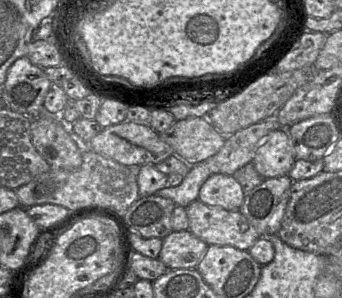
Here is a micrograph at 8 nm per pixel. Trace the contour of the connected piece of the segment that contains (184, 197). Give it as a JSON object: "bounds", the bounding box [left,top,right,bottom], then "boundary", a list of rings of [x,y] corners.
{"bounds":[154,161,211,207],"boundary":[[[205,161],[193,165],[185,175],[183,181],[175,187],[165,187],[154,195],[169,198],[178,206],[187,207],[198,199],[199,191],[203,183],[211,175],[211,170]]]}

